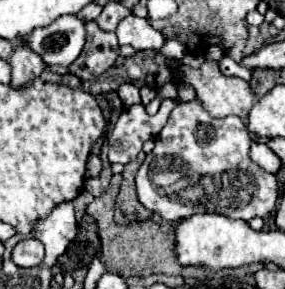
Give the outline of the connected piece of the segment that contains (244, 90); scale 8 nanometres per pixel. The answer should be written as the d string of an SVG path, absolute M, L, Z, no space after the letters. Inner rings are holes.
M205 62L201 68L191 68L191 66L181 66L181 80L191 84L197 92L197 98L203 102L205 110L215 116L215 118L223 118L223 116L239 116L241 120L247 120L249 110L259 102L259 96L251 90L249 82L235 78L235 76L225 76L221 74L219 66L215 62Z

